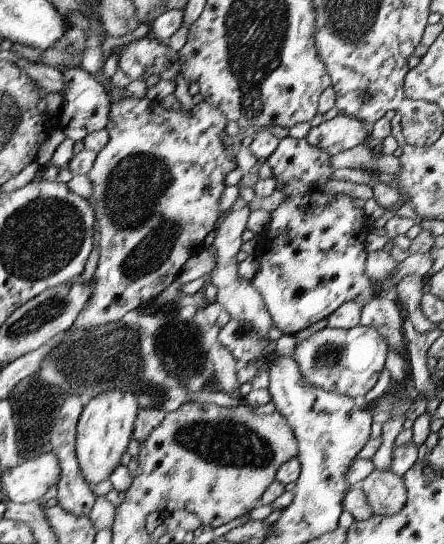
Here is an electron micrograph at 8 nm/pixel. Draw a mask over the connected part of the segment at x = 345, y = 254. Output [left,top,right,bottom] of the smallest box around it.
[253,138,375,334]

